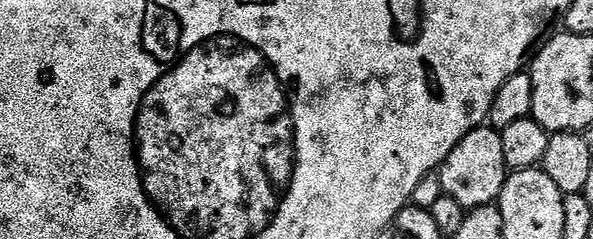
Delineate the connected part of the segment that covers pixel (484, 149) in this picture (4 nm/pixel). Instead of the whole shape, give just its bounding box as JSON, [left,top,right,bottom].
[438,125,510,209]

